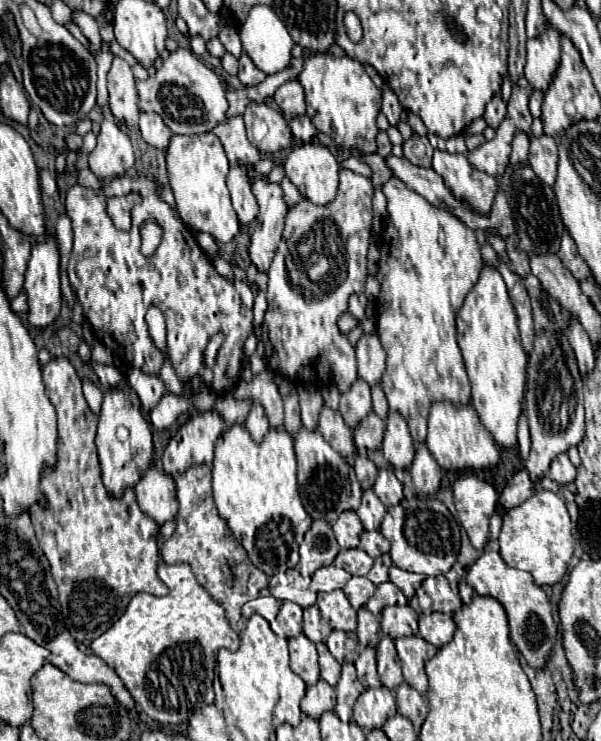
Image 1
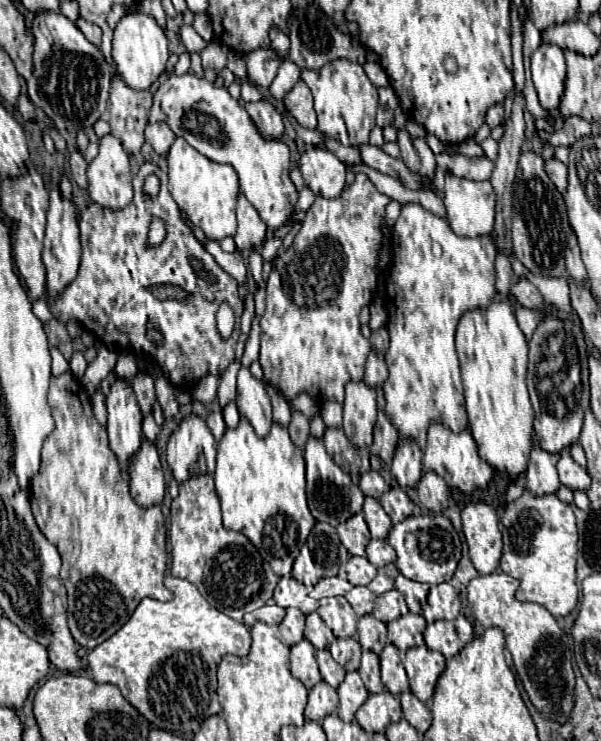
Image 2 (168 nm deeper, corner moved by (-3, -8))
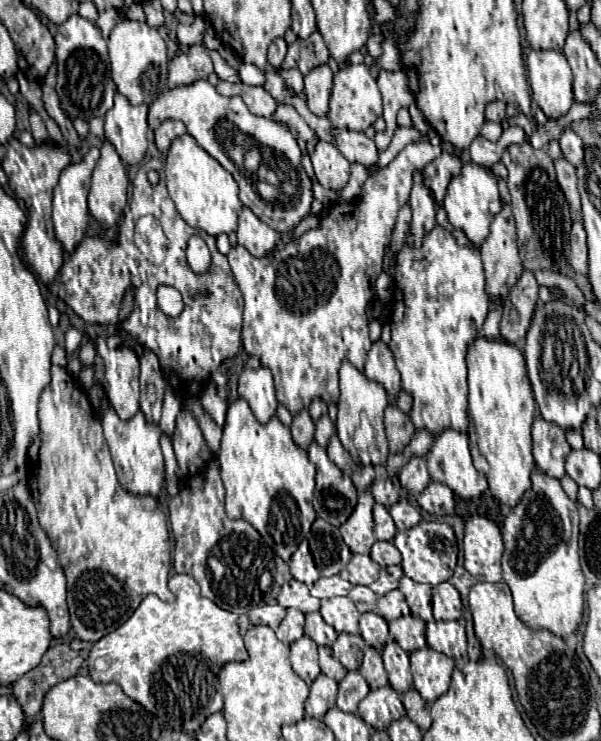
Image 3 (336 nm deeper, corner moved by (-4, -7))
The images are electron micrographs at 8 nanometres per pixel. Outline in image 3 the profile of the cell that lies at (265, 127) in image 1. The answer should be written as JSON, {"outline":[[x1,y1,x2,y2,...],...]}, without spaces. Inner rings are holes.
{"outline":[[219,80,217,91,225,96,240,96,252,114,270,118,276,112,276,100,264,92,262,86,246,86,246,84,232,84]]}

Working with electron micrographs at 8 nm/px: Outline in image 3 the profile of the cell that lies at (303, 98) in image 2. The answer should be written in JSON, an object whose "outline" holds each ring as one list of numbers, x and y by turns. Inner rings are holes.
{"outline":[[320,66,314,68,304,76,304,94,306,94,306,104,312,114,316,116,326,116,328,112,328,92,332,88,332,70,330,66]]}

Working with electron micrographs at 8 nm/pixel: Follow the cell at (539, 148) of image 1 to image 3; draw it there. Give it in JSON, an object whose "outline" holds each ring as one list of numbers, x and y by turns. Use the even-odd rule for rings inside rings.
{"outline":[[564,158,554,160,554,166,556,166,558,184,560,184,566,200,570,202,570,206,574,210,580,210,580,196,578,196,578,190,576,190,576,172,574,172,574,166,568,160,564,160]]}

